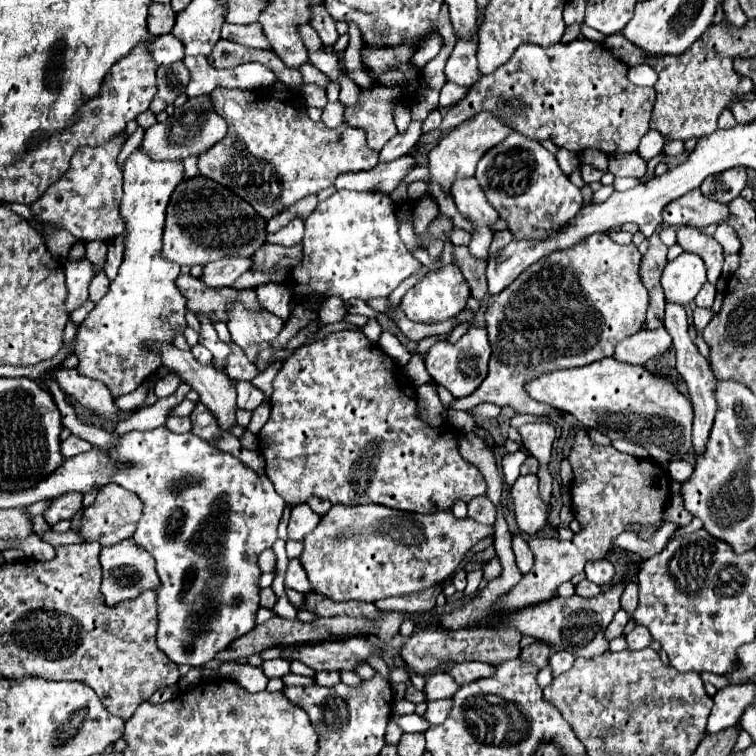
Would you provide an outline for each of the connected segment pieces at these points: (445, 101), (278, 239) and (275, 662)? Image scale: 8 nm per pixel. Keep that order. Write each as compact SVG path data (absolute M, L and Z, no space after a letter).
M444 85L440 91L440 107L452 107L456 105L460 99L464 99L464 95L468 93L468 89L462 89L460 85Z
M296 217L296 221L290 221L286 227L282 227L278 233L272 233L266 237L266 243L276 243L276 245L296 245L302 241L304 235L304 219Z
M270 659L262 663L262 671L266 677L284 677L290 673L290 663L286 659Z

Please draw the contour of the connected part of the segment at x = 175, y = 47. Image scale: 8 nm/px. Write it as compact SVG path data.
M160 35L148 41L148 51L156 65L170 65L172 61L184 59L184 47L174 35Z

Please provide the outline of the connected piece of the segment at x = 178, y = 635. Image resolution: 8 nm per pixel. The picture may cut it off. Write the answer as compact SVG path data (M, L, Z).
M156 427L152 431L130 431L124 435L118 435L118 443L108 449L108 457L116 463L126 463L126 467L118 467L110 483L116 483L128 491L134 491L140 501L144 503L144 513L138 521L138 529L134 533L134 541L142 545L156 561L156 573L160 577L160 587L156 589L158 595L158 647L174 661L174 663L184 663L184 665L196 665L200 667L202 663L210 663L214 655L222 649L226 649L236 637L242 637L244 633L252 631L256 625L256 611L260 609L260 567L258 567L258 555L264 549L270 549L274 545L276 529L282 519L282 513L286 509L286 501L274 491L272 481L266 475L258 475L250 467L246 467L240 459L236 459L232 453L220 451L218 447L210 445L208 441L196 437L194 433L172 433L168 427Z

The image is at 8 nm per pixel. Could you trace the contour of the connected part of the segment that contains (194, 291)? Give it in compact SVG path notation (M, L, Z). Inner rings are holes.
M180 275L176 281L180 293L188 299L188 309L194 315L204 315L210 321L224 321L228 323L230 309L236 303L242 303L244 309L256 313L264 309L260 301L256 301L254 289L232 289L232 287L220 287L212 289L204 285L200 277L192 275Z

